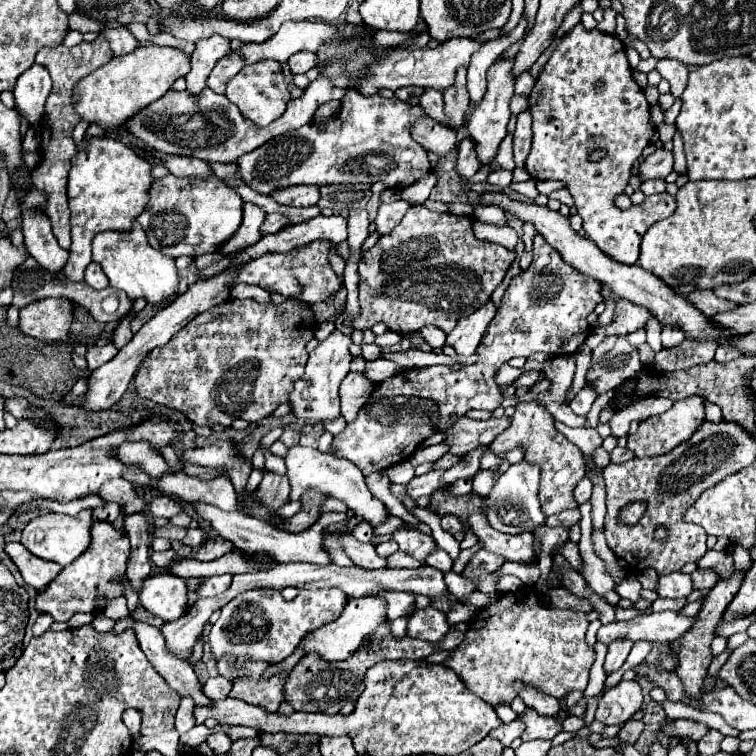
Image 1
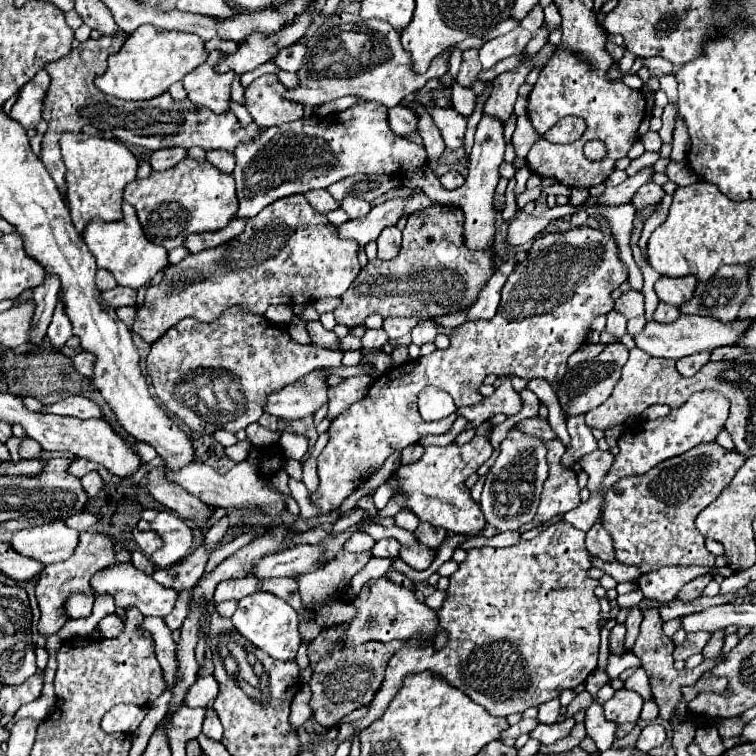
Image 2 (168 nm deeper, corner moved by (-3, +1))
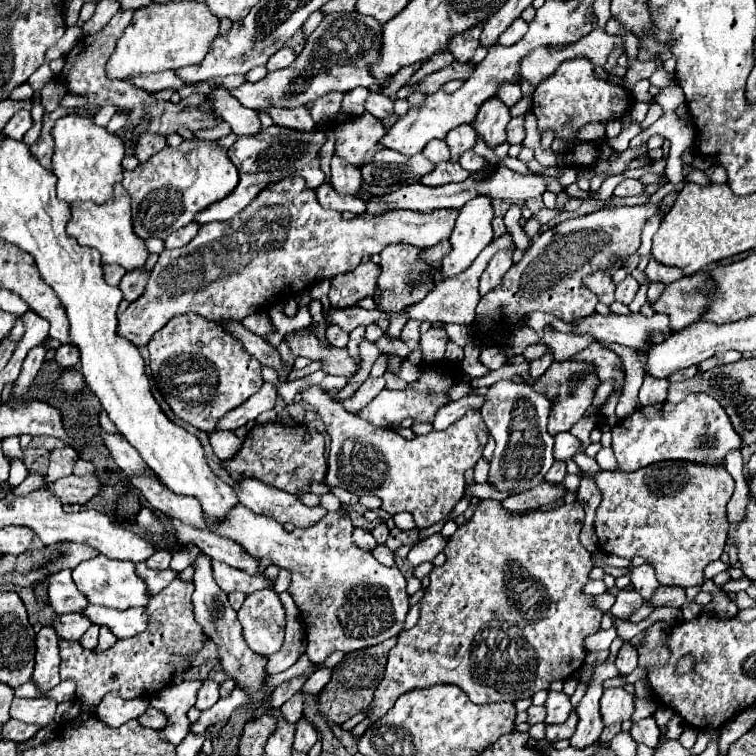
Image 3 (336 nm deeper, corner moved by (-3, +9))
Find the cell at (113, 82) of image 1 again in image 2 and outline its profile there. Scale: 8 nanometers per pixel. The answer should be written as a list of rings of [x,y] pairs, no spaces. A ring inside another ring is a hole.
[[[141,25],[125,39],[121,51],[107,59],[109,67],[101,77],[95,77],[95,87],[103,93],[117,95],[117,99],[145,101],[165,93],[169,85],[201,67],[207,55],[209,53],[203,47],[203,39],[193,33],[161,31],[153,25]]]

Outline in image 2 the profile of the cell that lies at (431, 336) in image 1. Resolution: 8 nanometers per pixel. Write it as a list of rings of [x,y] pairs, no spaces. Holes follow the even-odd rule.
[[[425,319],[425,321],[419,321],[413,331],[411,331],[411,341],[415,345],[423,345],[423,343],[433,343],[435,337],[441,333],[443,327],[437,325],[437,321],[433,319]]]

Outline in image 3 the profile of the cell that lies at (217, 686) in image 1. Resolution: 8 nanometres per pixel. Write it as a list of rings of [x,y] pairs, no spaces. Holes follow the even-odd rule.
[[[183,681],[179,685],[167,685],[165,689],[151,695],[151,707],[159,709],[169,717],[169,725],[161,731],[163,741],[171,741],[175,747],[185,739],[191,729],[187,711],[195,705],[195,695],[201,687],[201,681]]]

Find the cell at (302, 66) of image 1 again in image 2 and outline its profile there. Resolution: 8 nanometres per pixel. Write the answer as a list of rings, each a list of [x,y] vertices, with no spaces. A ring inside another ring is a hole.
[[[293,43],[293,45],[289,45],[289,49],[283,49],[279,55],[277,55],[277,59],[275,59],[275,63],[283,69],[283,71],[297,71],[299,67],[301,67],[301,63],[303,63],[303,57],[305,57],[305,45],[303,43]]]

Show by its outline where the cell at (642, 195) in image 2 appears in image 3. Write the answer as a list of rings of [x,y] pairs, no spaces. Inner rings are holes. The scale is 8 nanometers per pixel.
[[[625,179],[621,181],[617,187],[615,187],[615,193],[617,197],[629,197],[629,195],[641,195],[643,193],[643,185],[637,181],[637,179]]]

